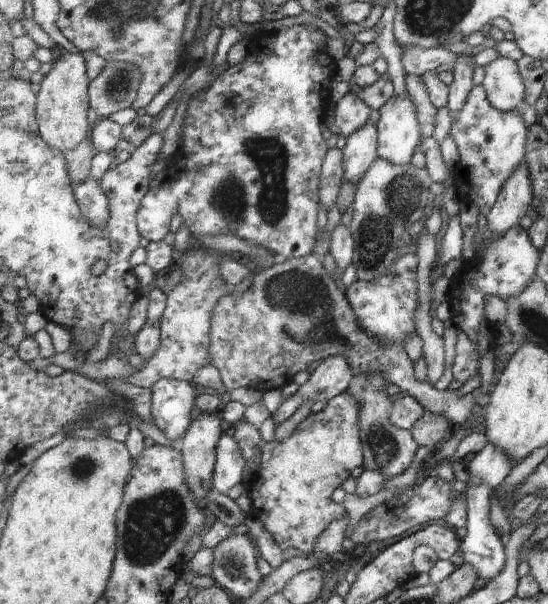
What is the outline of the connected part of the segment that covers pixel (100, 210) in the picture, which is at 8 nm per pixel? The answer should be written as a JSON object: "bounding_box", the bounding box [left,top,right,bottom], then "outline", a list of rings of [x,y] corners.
{"bounding_box":[76,176,111,227],"outline":[[[91,176],[77,186],[76,199],[94,225],[104,227],[111,220],[111,202],[98,178]]]}

